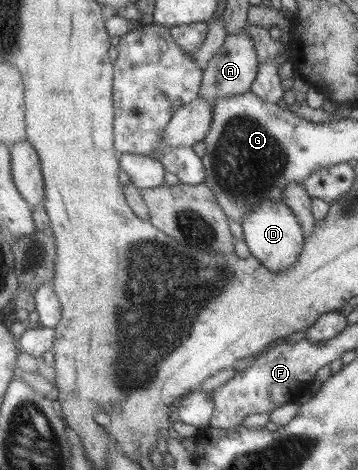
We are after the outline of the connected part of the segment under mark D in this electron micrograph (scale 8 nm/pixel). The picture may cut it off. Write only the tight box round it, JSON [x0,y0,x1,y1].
[241,202,304,271]

